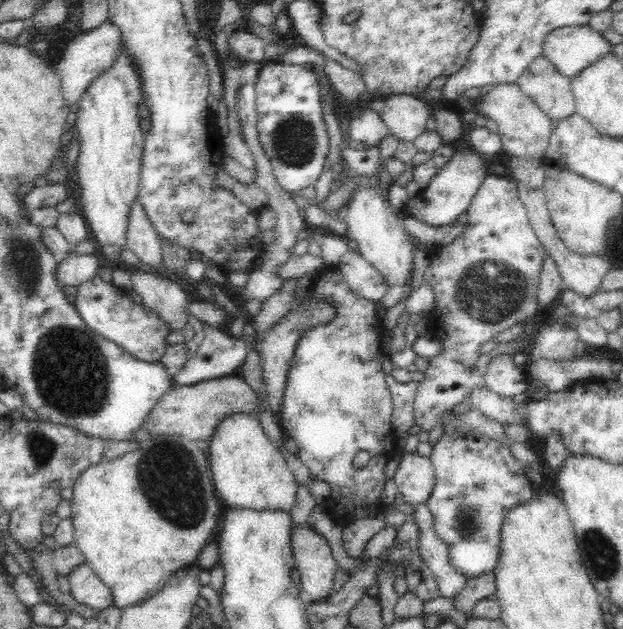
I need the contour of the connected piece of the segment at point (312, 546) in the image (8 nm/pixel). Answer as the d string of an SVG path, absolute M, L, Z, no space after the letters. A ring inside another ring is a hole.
M306 522L291 529L291 547L302 589L310 595L309 602L330 596L338 565L328 541Z

